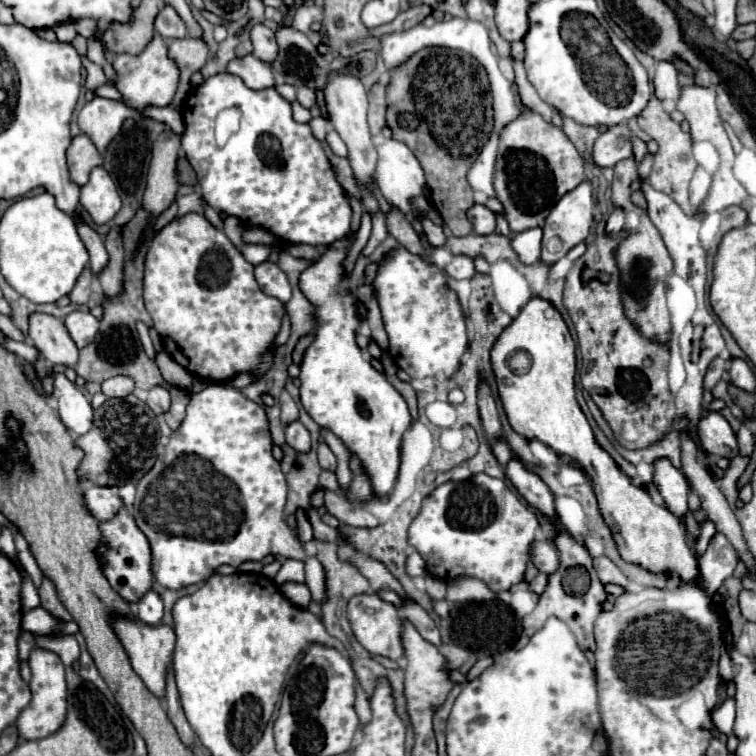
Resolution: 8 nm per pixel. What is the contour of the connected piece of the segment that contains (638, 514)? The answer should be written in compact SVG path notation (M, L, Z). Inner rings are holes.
M530 297L512 323L500 333L490 353L498 383L498 397L510 427L526 439L536 437L540 443L554 449L556 455L578 463L580 469L588 473L598 501L598 511L608 525L624 561L636 563L652 573L676 573L682 581L696 579L698 559L692 543L680 527L680 519L668 509L658 507L646 491L636 487L632 479L622 473L608 451L598 445L588 419L576 401L574 349L576 345L560 311L542 297ZM518 349L524 349L532 357L532 367L526 373L516 373L506 365L506 359Z

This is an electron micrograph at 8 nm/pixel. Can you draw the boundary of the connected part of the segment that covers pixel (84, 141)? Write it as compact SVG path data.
M78 135L72 139L68 149L68 171L76 185L80 187L86 185L90 171L100 163L102 163L102 157L88 135Z

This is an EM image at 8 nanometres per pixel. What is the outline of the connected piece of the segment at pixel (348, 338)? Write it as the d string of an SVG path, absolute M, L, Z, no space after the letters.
M340 239L336 243L332 243L328 247L328 251L314 263L310 265L302 275L300 275L300 289L302 293L314 303L316 307L316 331L314 331L314 341L312 345L306 349L302 365L300 365L300 401L302 407L306 409L306 413L320 425L330 429L350 451L350 455L356 455L362 463L364 473L368 473L368 481L372 485L372 495L376 499L384 499L390 495L390 491L394 489L394 483L398 479L398 467L400 467L400 443L402 443L402 435L404 431L410 427L412 419L408 413L408 405L402 399L402 395L386 381L386 377L382 373L378 373L368 357L364 355L364 351L360 351L360 347L356 345L356 329L360 327L360 319L356 315L356 305L358 299L352 297L350 293L342 293L338 291L338 285L342 281L342 261L348 253L350 241L348 239Z

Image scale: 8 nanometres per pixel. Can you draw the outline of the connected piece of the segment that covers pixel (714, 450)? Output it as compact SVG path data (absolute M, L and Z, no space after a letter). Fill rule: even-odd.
M708 411L698 421L698 439L706 453L732 459L738 455L736 435L718 411Z

